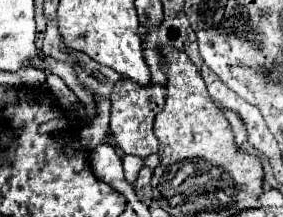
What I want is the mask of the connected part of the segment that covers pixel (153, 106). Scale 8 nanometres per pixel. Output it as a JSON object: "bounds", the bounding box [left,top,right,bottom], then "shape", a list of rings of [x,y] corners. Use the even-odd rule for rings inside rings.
{"bounds":[109,81,165,157],"shape":[[[119,81],[115,83],[110,96],[111,110],[109,128],[115,135],[117,147],[123,153],[129,155],[139,155],[139,157],[149,157],[159,151],[159,139],[153,133],[153,119],[155,115],[163,109],[165,103],[165,93],[161,85],[137,85],[135,81]]]}

